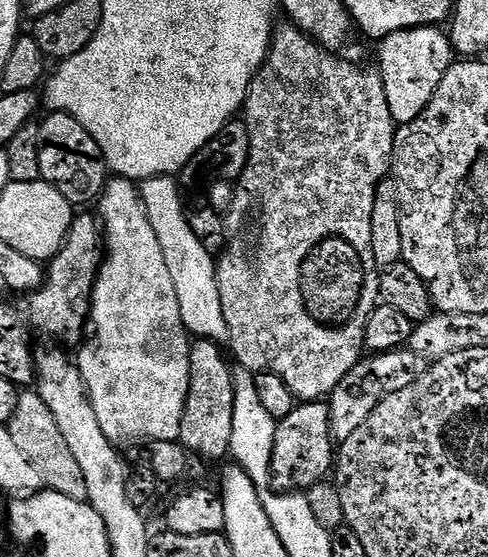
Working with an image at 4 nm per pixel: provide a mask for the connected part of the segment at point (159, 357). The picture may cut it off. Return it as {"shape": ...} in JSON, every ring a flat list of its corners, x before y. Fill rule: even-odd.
{"shape":[[111,177,96,203,96,214,104,235,104,257,90,297,90,317,80,342,82,351,78,358,76,354,86,395,110,442,122,444,125,438,176,442,190,388,192,336,184,328,180,300,164,261,164,248,160,248,160,240,156,240,156,232,148,220,139,183,129,178]]}

